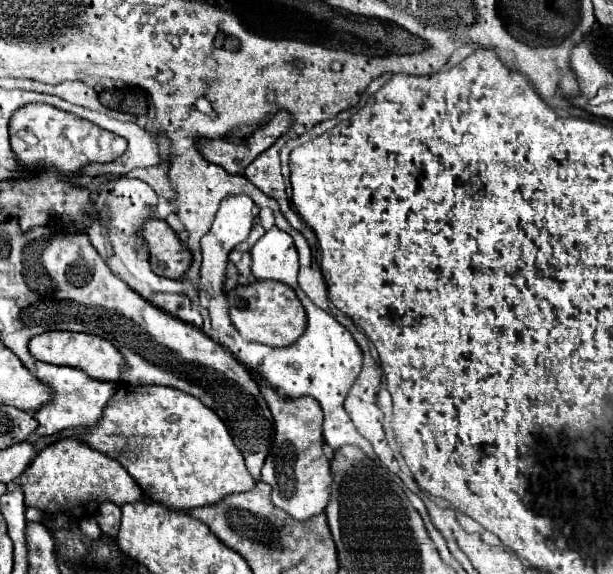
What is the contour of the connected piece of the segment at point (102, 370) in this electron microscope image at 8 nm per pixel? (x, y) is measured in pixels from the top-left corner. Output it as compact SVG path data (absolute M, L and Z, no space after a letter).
M51 330L51 332L45 332L45 334L39 334L39 336L31 338L29 352L31 352L33 358L37 358L41 362L55 364L55 366L79 368L87 376L91 376L95 380L101 380L101 382L119 382L121 374L127 368L125 358L121 356L121 352L111 342L107 342L107 340L103 340L101 336L95 336L95 334L77 334L77 332Z

